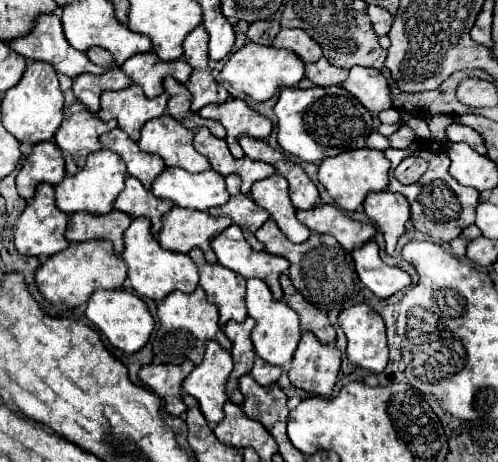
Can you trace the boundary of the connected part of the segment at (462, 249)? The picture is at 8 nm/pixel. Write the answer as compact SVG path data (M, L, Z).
M472 224L472 226L468 226L468 228L464 228L454 240L450 240L450 248L452 248L452 252L454 252L454 256L458 256L458 258L464 258L464 254L466 254L466 246L468 246L468 242L472 240L472 238L476 238L476 236L480 236L480 230Z

